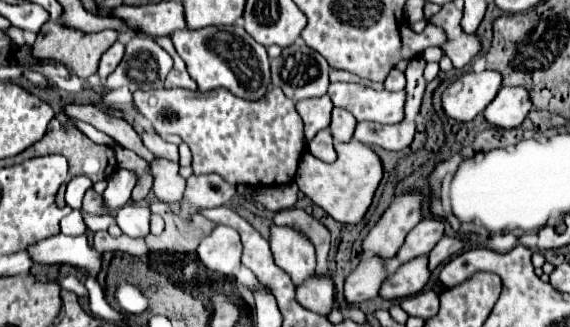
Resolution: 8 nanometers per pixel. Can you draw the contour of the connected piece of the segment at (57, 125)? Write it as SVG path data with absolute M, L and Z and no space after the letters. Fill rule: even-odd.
M57 118L51 120L51 124L49 124L49 128L47 128L47 134L43 136L43 140L35 142L35 144L33 144L31 148L27 148L27 152L23 152L21 156L23 156L23 158L35 158L35 156L47 156L47 154L63 154L63 156L69 160L69 180L83 174L83 176L91 178L93 182L99 182L99 180L109 178L109 176L115 172L115 168L117 168L113 148L91 142L91 140L89 140L83 132L79 132L73 124L61 124Z

